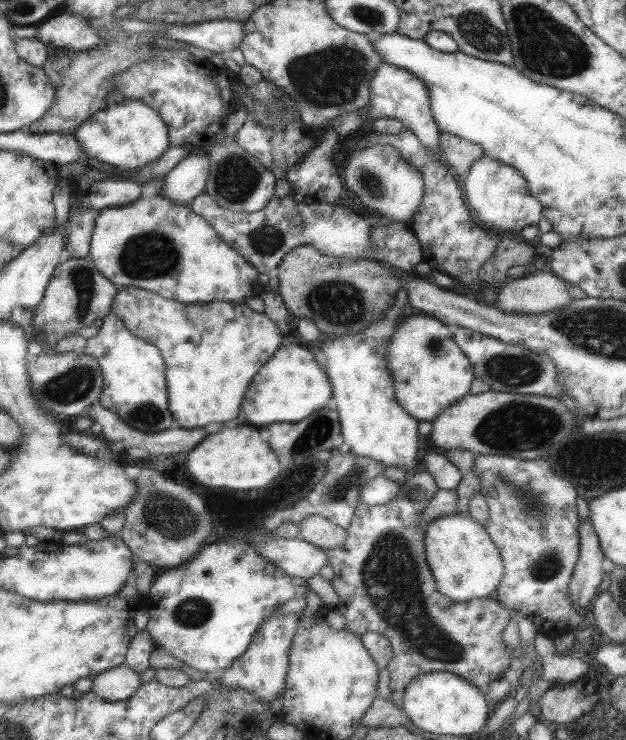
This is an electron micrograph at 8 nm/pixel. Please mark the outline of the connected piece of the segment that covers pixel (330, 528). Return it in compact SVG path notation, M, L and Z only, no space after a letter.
M318 515L307 516L299 524L300 538L324 551L342 546L347 539L347 531Z

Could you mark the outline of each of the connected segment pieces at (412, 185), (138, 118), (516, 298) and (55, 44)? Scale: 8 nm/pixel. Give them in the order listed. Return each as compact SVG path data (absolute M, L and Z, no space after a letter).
M370 145L360 151L346 154L346 165L337 168L344 185L352 190L366 208L380 214L391 223L410 225L424 192L424 179L420 171L403 160L400 154L389 145Z
M125 99L122 103L99 110L82 125L78 125L73 135L92 162L107 170L112 166L125 171L143 167L148 169L170 147L166 123L157 110L141 100Z
M554 273L528 274L503 283L493 304L507 313L539 315L570 304L574 298L568 287Z
M63 12L53 14L36 28L36 40L48 47L70 52L90 50L103 41L86 17L65 15Z

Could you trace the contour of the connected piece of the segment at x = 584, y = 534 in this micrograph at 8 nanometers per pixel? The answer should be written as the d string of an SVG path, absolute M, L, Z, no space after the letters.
M589 518L579 524L579 535L579 557L573 568L568 590L573 606L585 609L599 593L607 562Z

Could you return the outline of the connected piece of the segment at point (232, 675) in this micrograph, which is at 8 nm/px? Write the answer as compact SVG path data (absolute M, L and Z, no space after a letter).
M297 612L277 614L274 618L269 618L262 623L252 643L240 658L236 659L228 669L216 674L219 682L228 689L242 689L254 695L262 703L276 701L286 689L285 680L290 666L290 649L301 616L302 613L297 614Z

